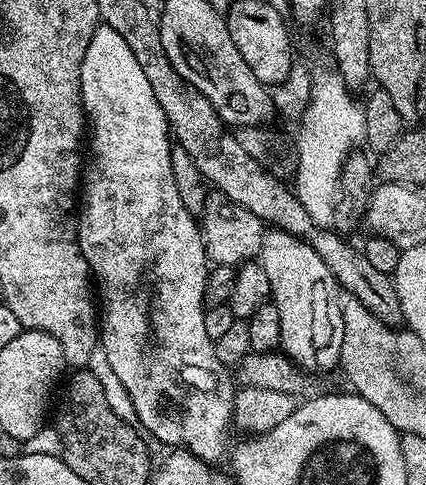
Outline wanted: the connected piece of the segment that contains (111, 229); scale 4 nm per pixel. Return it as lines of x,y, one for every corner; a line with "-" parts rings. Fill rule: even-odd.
98,26
95,37
91,37
91,45
87,45
87,54
83,57
81,70
81,104
85,107
87,116
87,162
83,167
83,191
85,187
85,208
80,208
77,224
77,243
86,261
92,278
95,280
95,291
99,296
99,347
107,353
107,361
111,369
115,369
115,377
127,389
131,401
135,405
138,422
146,432
150,431
161,443
170,443
173,449
184,449
199,459
209,463
221,459
225,455
225,446
229,443
229,427
234,426
233,396
235,394
234,380
230,368
215,357
214,339
207,337
207,329
203,326
205,316
205,282
209,276
210,262
205,257
205,243
201,240
201,228
194,215
184,208
182,198
175,185
175,175
171,167
171,128
164,109
155,99
155,89
151,89
151,81
147,81
142,66
131,53
131,45
123,41
115,29

